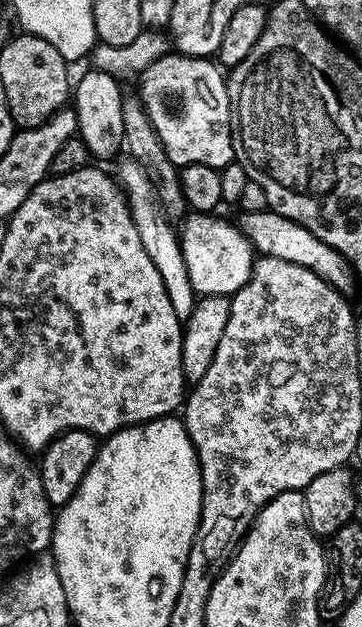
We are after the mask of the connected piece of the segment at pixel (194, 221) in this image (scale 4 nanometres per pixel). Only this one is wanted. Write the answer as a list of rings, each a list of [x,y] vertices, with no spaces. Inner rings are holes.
[[[194,211],[186,214],[179,233],[179,246],[189,271],[189,283],[196,294],[205,297],[227,297],[234,295],[245,283],[251,280],[251,268],[254,267],[257,254],[247,242],[247,237],[238,224],[218,221],[218,216]]]

